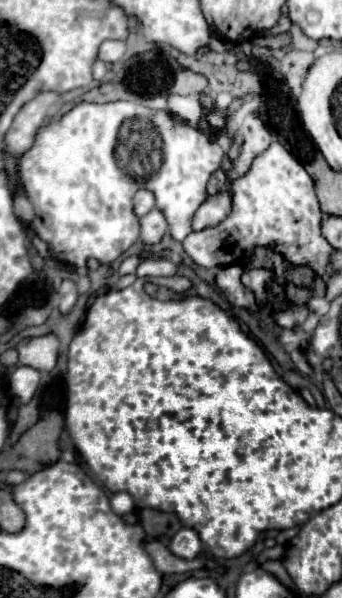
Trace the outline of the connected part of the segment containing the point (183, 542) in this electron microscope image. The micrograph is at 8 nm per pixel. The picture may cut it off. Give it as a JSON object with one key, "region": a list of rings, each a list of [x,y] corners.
{"region":[[[180,528],[170,540],[170,550],[180,558],[192,560],[202,552],[202,540],[194,528]]]}

